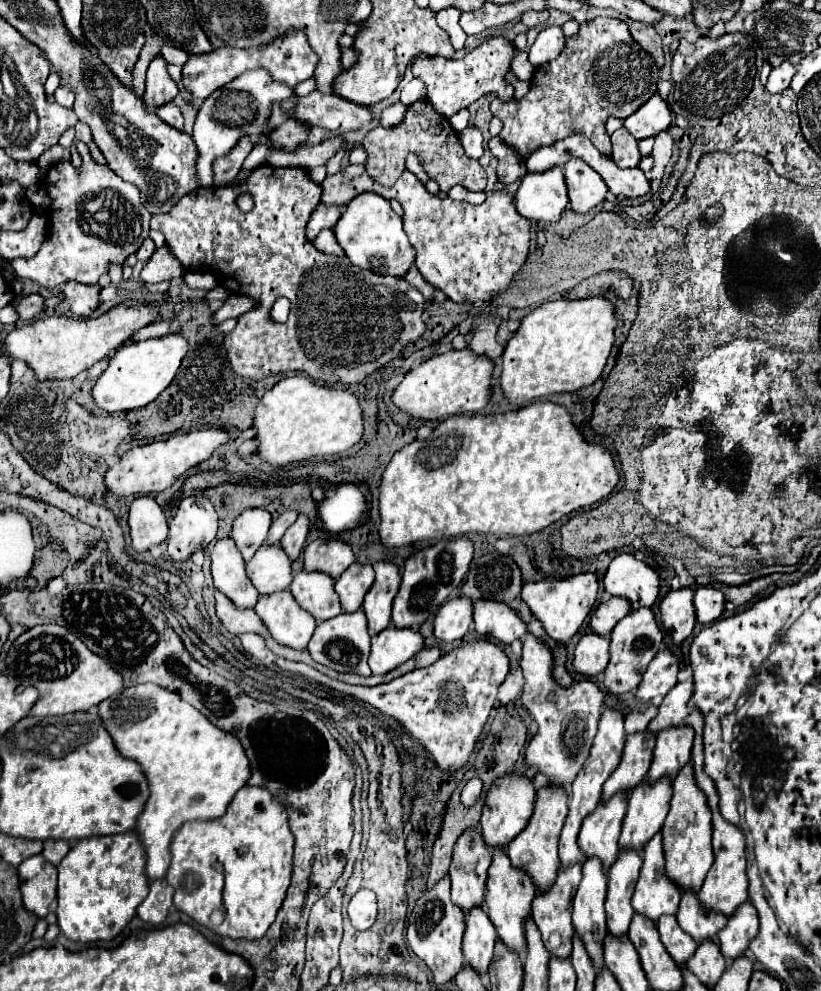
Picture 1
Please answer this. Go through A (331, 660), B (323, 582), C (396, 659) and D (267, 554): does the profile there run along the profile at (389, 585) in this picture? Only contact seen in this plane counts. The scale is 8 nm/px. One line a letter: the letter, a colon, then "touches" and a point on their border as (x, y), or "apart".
A: touches (366, 621)
B: apart
C: touches (380, 631)
D: apart

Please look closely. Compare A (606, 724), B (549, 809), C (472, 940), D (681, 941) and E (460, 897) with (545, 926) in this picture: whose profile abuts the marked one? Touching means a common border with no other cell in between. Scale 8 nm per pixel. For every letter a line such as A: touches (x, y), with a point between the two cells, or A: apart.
A: touches (571, 865)
B: touches (552, 884)
C: apart
D: apart
E: apart

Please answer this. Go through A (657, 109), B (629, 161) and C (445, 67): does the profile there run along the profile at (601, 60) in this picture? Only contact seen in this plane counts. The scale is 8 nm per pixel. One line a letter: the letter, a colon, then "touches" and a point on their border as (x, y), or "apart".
A: touches (640, 106)
B: touches (611, 146)
C: touches (505, 100)

